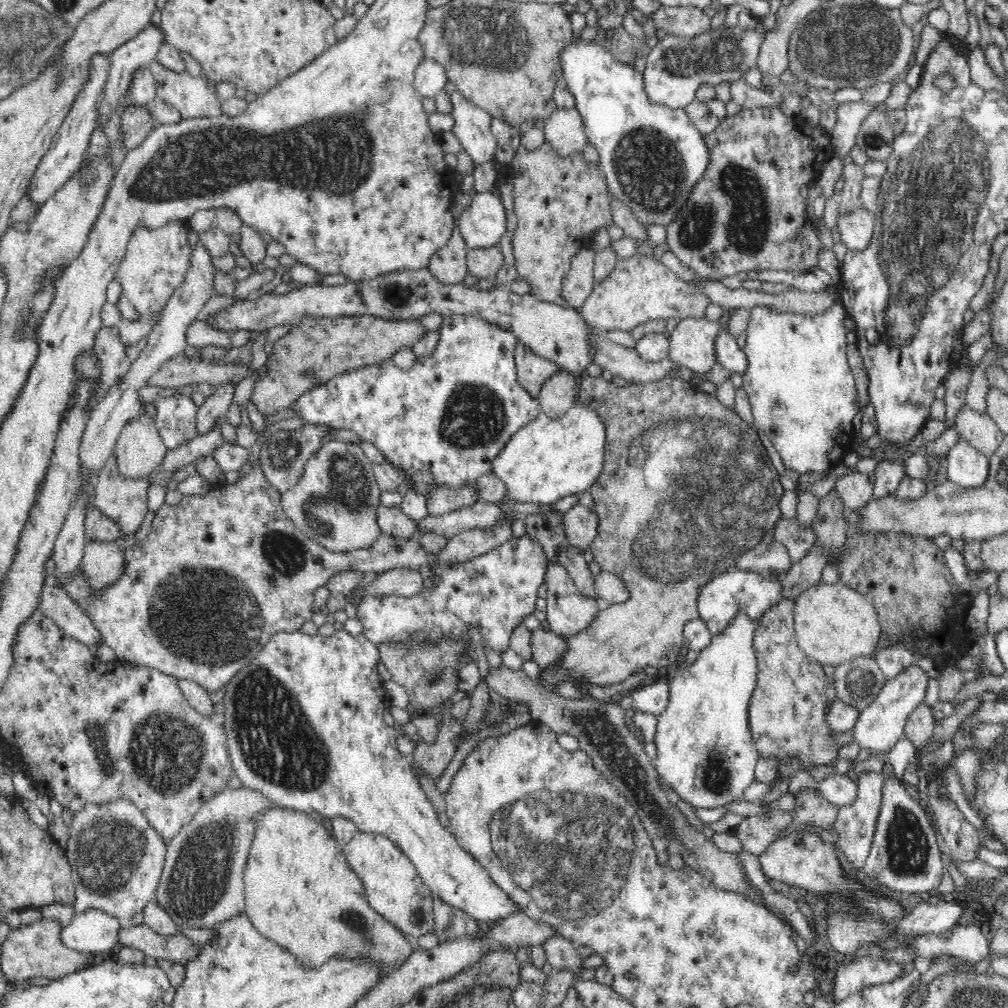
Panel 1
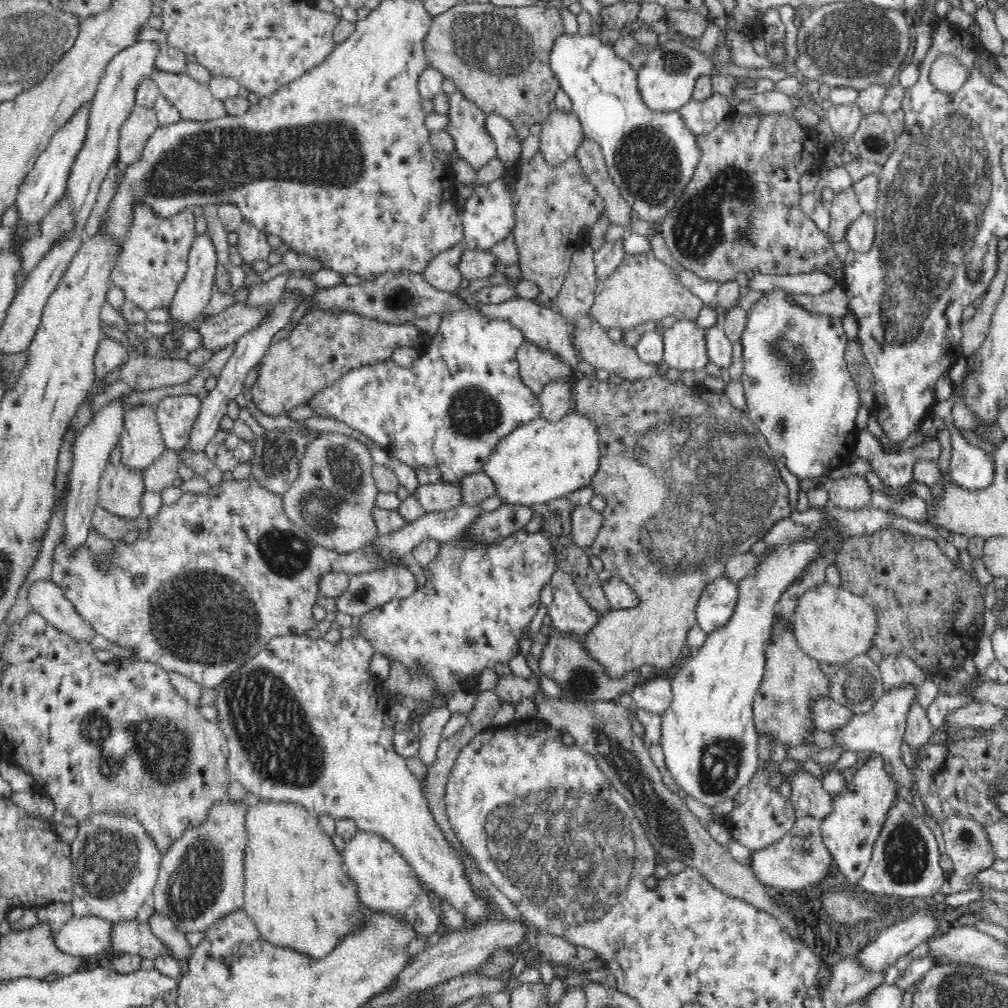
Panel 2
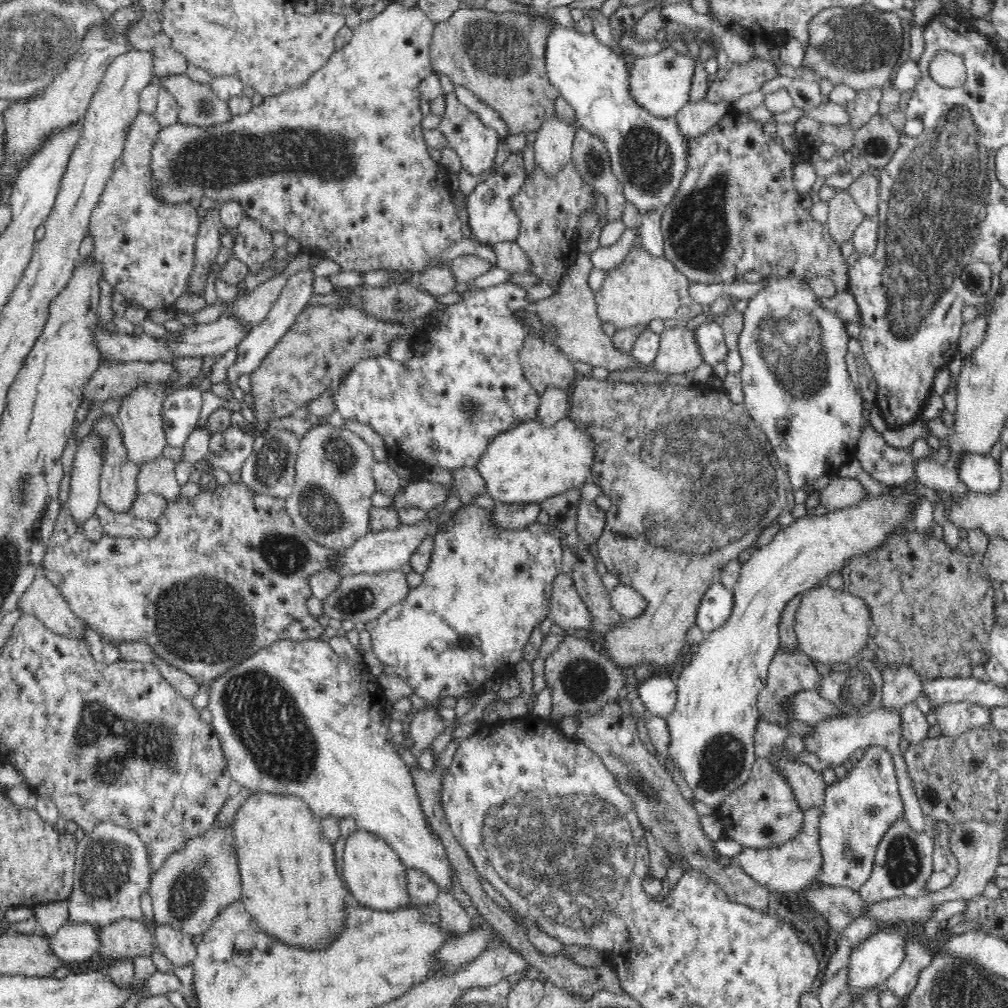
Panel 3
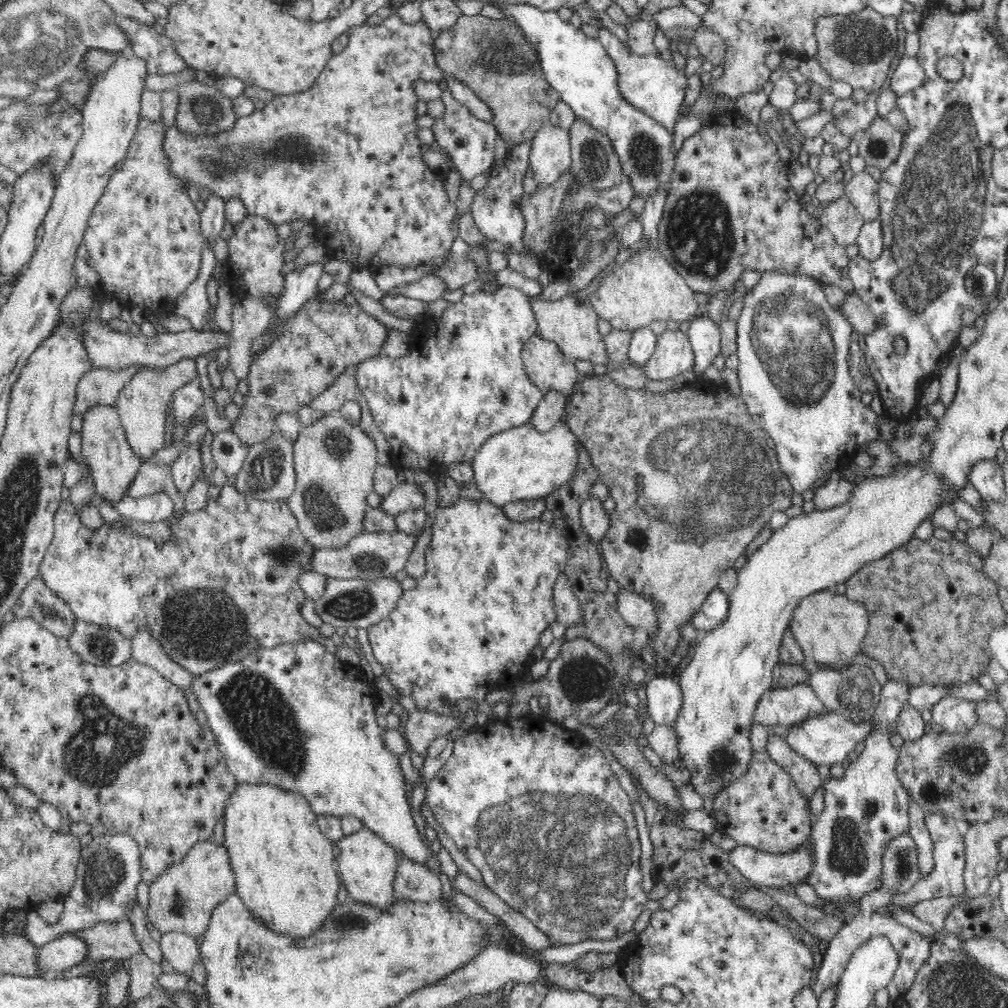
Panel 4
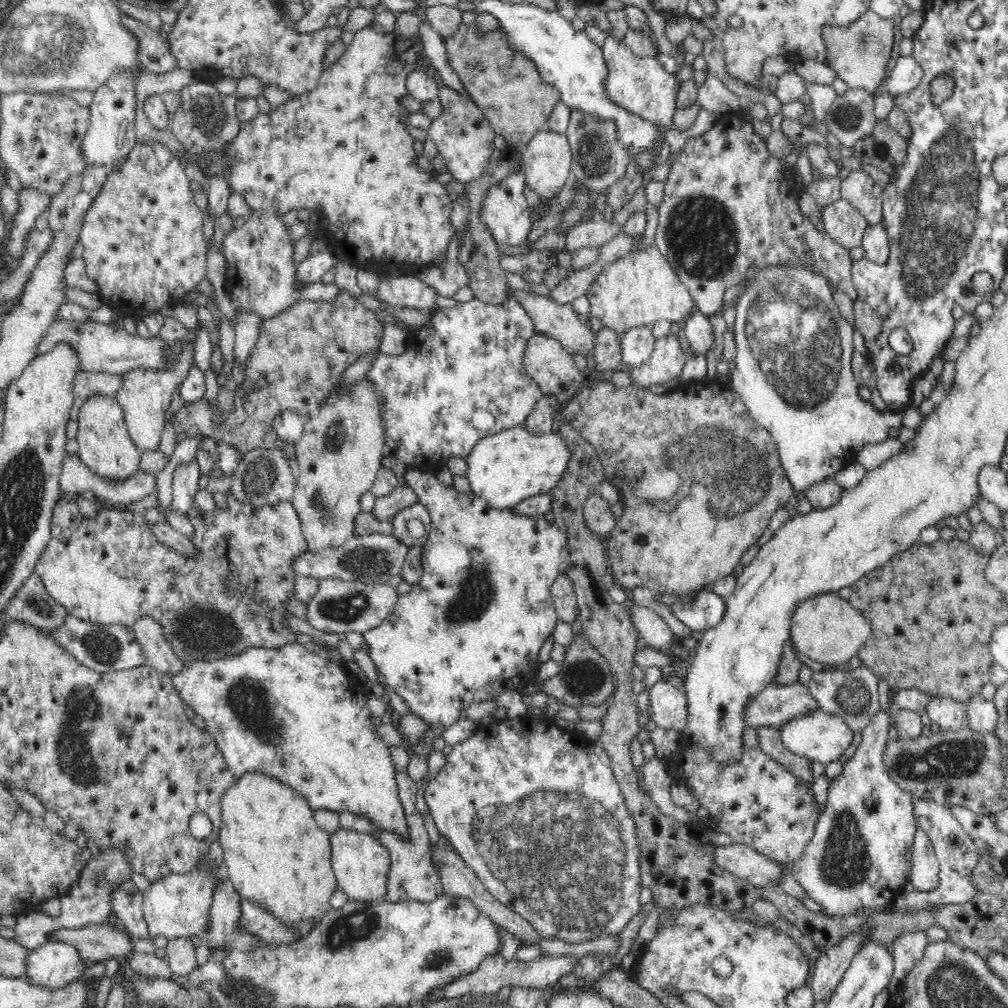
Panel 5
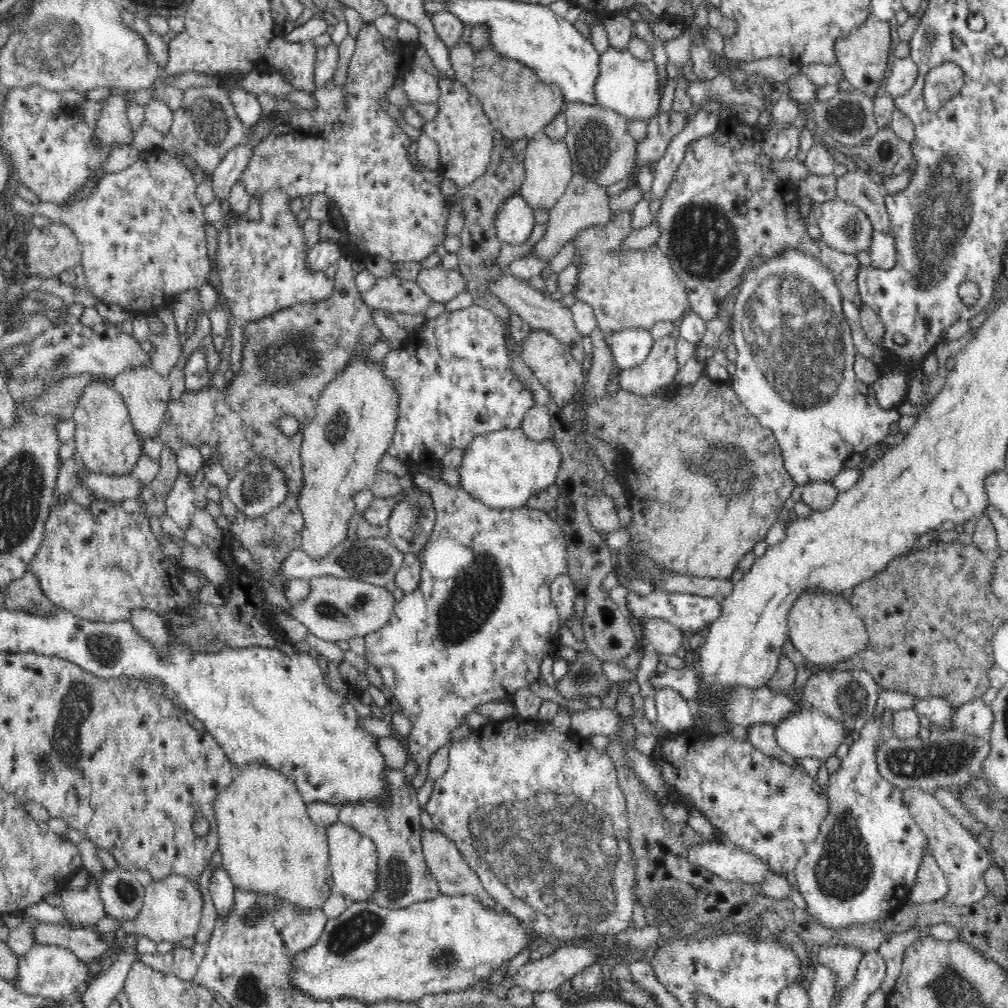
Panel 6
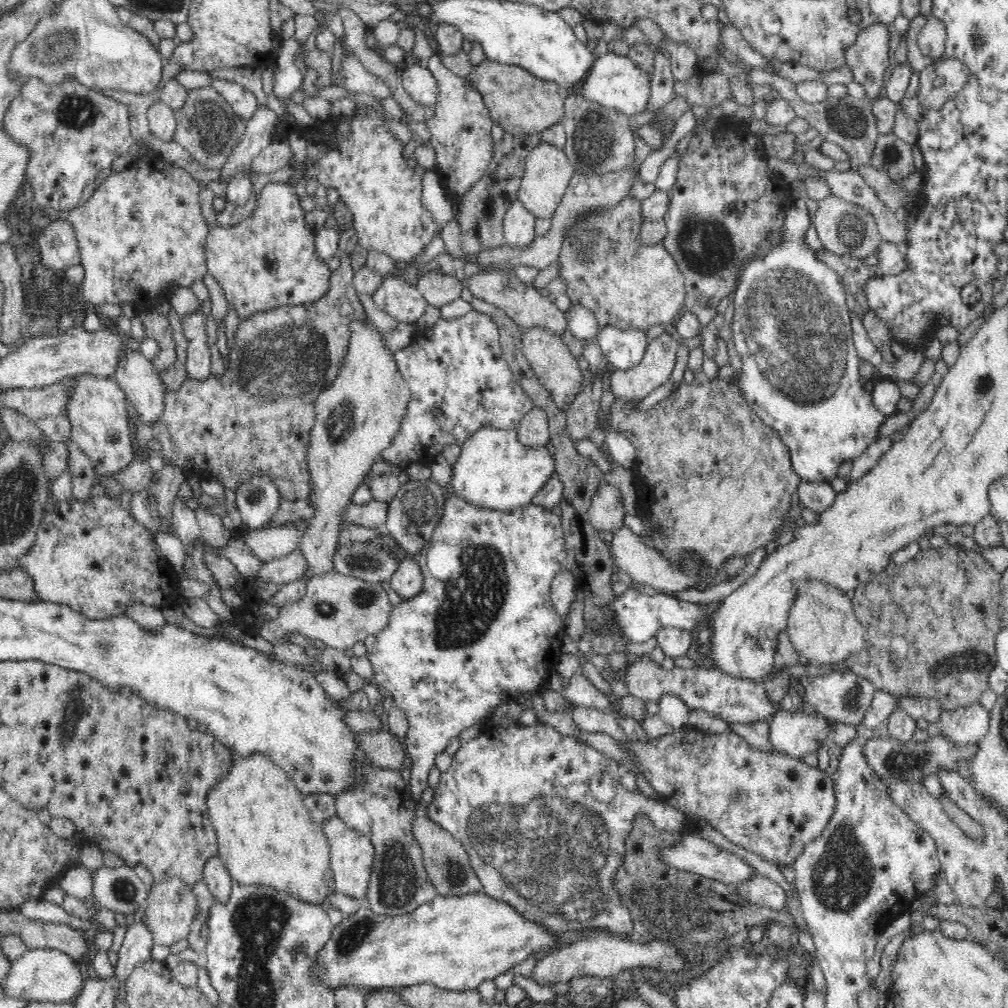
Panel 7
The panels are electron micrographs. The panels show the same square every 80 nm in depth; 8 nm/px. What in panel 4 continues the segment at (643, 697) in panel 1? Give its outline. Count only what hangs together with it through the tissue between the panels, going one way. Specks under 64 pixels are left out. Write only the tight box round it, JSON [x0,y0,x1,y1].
[645,676,684,727]

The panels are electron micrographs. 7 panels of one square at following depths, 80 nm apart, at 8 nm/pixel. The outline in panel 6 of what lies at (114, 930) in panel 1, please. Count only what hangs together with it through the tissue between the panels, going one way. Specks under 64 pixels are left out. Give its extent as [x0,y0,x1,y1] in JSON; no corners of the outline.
[10,945,91,999]

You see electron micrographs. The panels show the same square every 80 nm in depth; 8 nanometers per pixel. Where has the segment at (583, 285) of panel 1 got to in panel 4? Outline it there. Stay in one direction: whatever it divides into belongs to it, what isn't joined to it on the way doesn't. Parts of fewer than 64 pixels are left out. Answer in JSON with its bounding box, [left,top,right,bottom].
[528,295,609,369]

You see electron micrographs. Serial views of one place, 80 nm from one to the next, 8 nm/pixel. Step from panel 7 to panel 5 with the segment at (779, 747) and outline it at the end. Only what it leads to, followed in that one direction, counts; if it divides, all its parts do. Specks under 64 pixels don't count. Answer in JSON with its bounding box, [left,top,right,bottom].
[779,709,854,765]

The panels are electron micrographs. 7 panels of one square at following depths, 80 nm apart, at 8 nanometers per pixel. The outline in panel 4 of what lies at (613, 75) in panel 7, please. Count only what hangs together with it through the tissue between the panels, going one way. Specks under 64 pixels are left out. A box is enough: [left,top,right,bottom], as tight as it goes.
[597,29,686,136]

